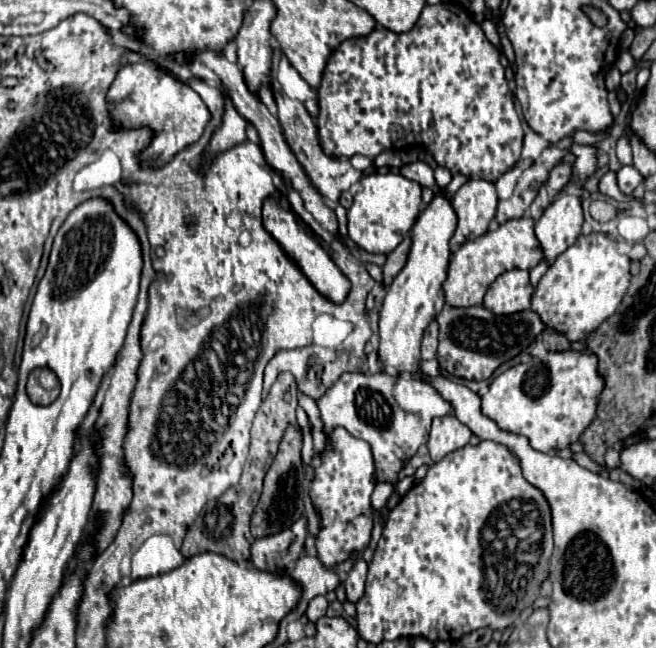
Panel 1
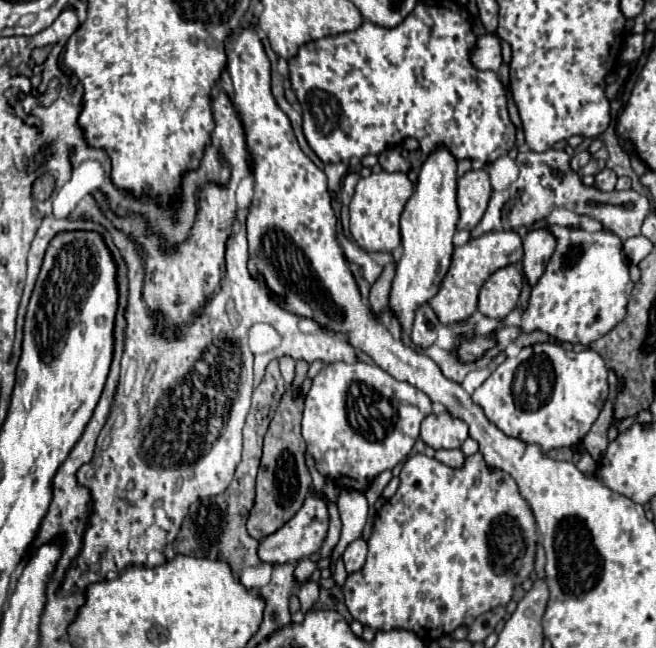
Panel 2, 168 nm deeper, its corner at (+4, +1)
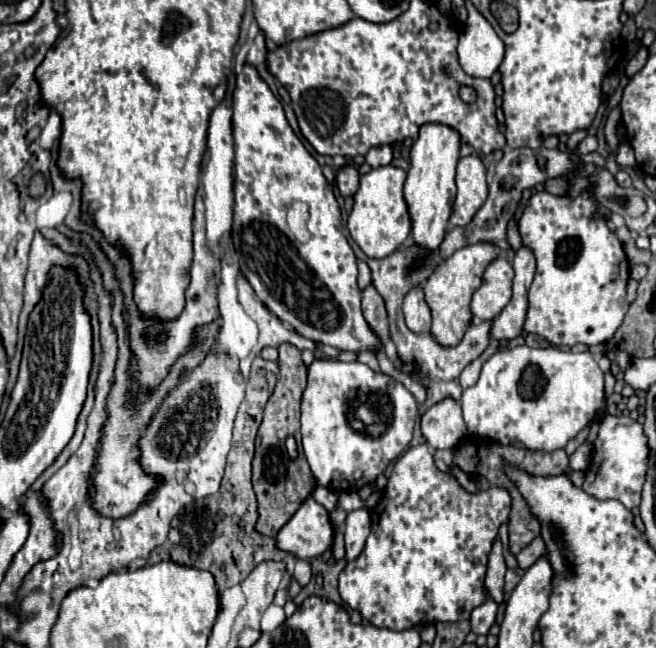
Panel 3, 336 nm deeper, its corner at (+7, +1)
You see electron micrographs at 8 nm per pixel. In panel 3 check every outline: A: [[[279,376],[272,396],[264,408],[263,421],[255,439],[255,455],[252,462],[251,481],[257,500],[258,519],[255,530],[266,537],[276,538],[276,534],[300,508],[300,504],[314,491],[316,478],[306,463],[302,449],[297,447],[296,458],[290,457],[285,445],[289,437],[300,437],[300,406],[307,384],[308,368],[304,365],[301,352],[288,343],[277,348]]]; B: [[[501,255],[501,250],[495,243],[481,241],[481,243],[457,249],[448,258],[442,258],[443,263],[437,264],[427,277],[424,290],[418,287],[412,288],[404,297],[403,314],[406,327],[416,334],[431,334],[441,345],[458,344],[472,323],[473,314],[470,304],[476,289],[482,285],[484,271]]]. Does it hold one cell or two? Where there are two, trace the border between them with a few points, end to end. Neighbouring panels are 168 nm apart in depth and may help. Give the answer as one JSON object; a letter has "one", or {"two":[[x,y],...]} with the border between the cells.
{"A":"one","B":{"two":[[423,290],[424,300],[430,312],[431,333]]}}

